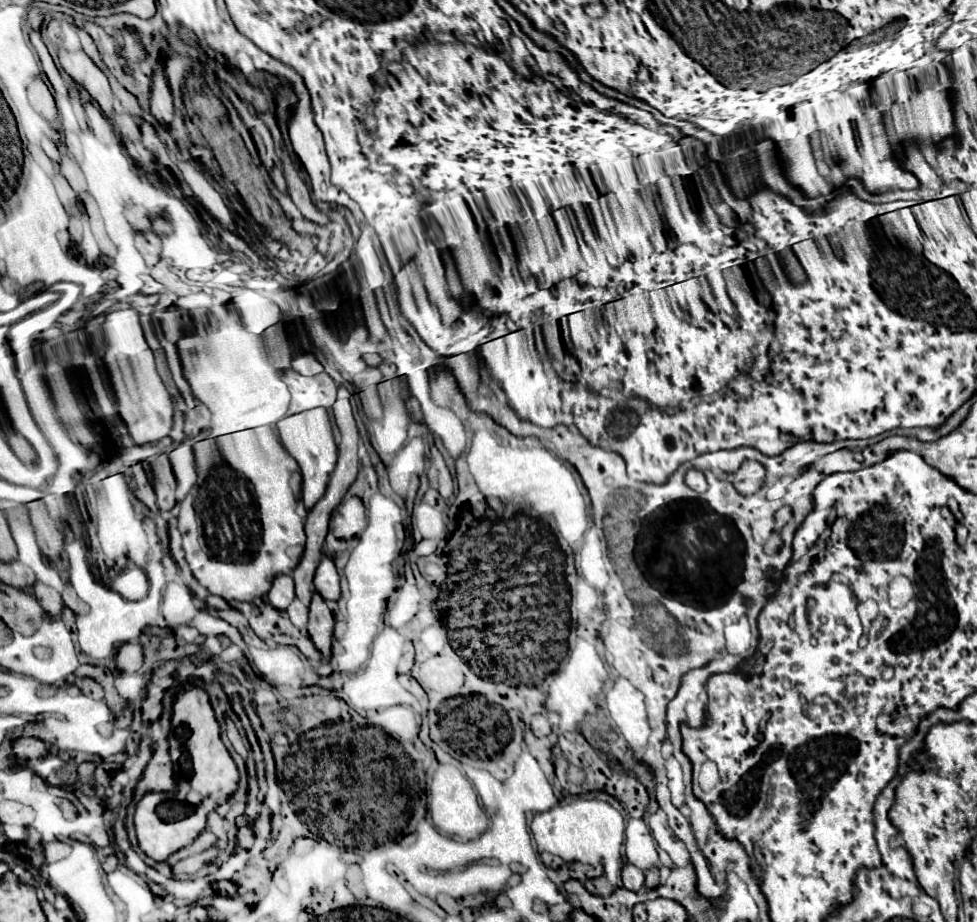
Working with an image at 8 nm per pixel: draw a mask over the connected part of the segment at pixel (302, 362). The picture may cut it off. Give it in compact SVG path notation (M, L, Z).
M311 353L295 357L295 359L291 361L291 367L293 367L297 373L305 375L305 377L311 377L311 375L317 375L317 373L323 371L323 367L317 363L317 359L315 359Z

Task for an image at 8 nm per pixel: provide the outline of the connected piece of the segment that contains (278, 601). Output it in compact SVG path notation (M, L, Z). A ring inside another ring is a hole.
M281 575L275 579L275 583L271 585L271 591L269 591L269 603L279 609L279 611L285 611L287 605L295 599L295 585L293 585L293 579L291 575Z

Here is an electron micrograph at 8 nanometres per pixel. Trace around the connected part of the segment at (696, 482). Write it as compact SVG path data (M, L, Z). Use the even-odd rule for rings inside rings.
M697 469L687 471L687 475L685 475L685 483L687 483L687 487L691 487L693 491L699 491L699 493L703 493L703 491L707 489L705 475L703 475L701 471L697 471Z

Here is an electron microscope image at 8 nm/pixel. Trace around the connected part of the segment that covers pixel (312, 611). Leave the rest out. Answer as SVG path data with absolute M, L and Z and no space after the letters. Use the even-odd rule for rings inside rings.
M319 593L313 595L311 607L309 607L309 625L307 631L311 635L311 641L319 649L319 653L325 659L331 659L331 641L333 641L333 615L323 601Z

